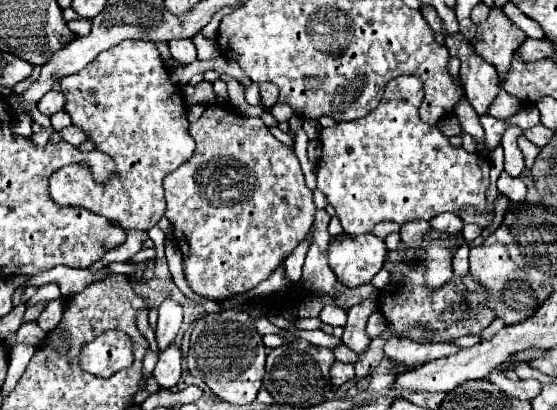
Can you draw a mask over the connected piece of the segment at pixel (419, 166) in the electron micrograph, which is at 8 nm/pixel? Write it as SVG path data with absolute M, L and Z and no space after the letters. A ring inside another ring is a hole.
M406 75L388 83L380 107L364 119L342 121L336 127L326 127L320 131L322 157L316 171L318 189L336 209L344 233L370 233L380 221L394 221L398 225L414 219L430 221L444 211L458 215L464 223L478 223L480 229L490 229L494 225L494 217L488 221L488 213L494 215L494 203L488 203L486 199L490 187L490 161L484 155L466 153L462 147L452 147L448 137L436 125L424 123L418 117L422 99L424 91L420 79Z

